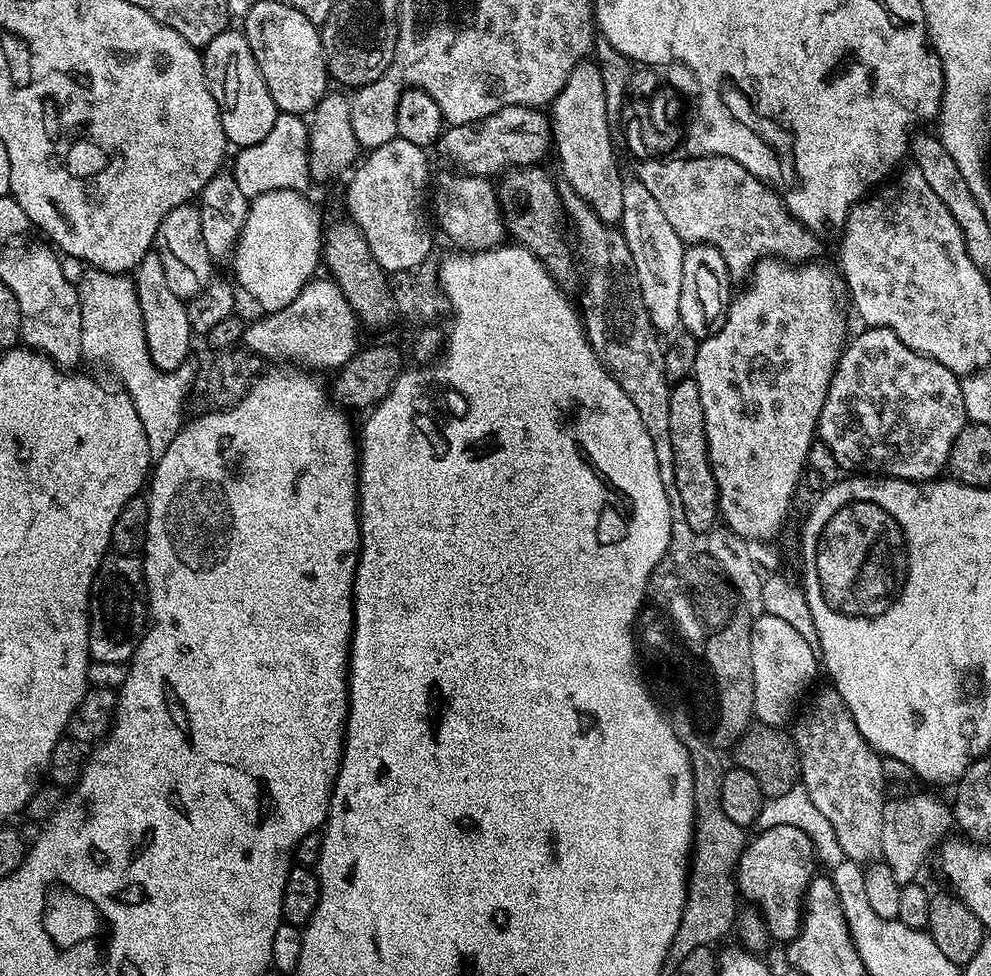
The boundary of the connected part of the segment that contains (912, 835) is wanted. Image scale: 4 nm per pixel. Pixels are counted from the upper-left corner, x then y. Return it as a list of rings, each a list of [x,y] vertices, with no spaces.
[[[900,796],[897,800],[885,799],[882,810],[882,834],[880,835],[879,855],[883,863],[888,865],[897,883],[901,886],[911,884],[917,879],[920,867],[924,864],[924,859],[928,856],[928,850],[941,839],[940,832],[944,832],[949,827],[953,827],[952,809],[947,803],[944,804],[936,796]]]

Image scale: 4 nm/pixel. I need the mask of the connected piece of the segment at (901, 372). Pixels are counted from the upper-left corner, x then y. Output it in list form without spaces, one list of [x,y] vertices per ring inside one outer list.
[[[868,326],[863,330],[865,332],[860,332],[857,336],[855,333],[855,335],[847,341],[844,353],[840,355],[840,360],[836,363],[836,369],[830,382],[830,390],[826,394],[826,402],[822,406],[818,440],[830,448],[831,453],[834,454],[834,458],[837,459],[838,466],[845,473],[879,474],[884,478],[914,480],[917,482],[935,480],[945,471],[954,438],[958,438],[958,434],[964,429],[965,423],[968,420],[968,415],[964,409],[962,390],[960,389],[962,383],[961,377],[957,376],[955,372],[946,370],[946,366],[942,366],[942,362],[938,362],[934,358],[923,356],[914,350],[910,350],[910,346],[906,346],[900,341],[889,328],[874,328]]]

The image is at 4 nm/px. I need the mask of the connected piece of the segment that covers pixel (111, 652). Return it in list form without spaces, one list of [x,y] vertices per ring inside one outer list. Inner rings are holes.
[[[105,555],[92,579],[92,593],[88,595],[88,655],[95,662],[114,662],[127,665],[138,650],[140,640],[149,627],[148,587],[144,584],[144,562],[139,555]]]

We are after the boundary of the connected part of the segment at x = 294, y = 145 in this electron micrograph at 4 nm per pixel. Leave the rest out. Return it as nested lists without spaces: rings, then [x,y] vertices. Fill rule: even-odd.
[[[279,113],[270,133],[260,143],[241,149],[236,155],[232,175],[250,200],[276,189],[305,191],[311,183],[309,170],[309,125],[303,117]]]

